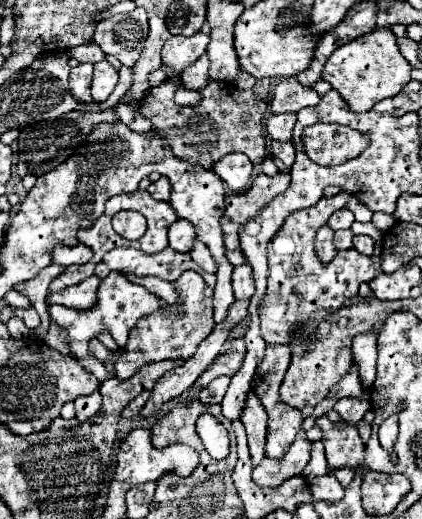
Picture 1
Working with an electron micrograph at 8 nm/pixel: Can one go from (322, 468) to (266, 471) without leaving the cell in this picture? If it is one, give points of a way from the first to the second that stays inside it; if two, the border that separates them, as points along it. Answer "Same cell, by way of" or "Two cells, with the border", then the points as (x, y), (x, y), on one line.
Two cells, with the border (302, 475), (302, 471), (306, 468), (306, 465), (309, 463), (310, 460), (310, 451), (312, 443)

